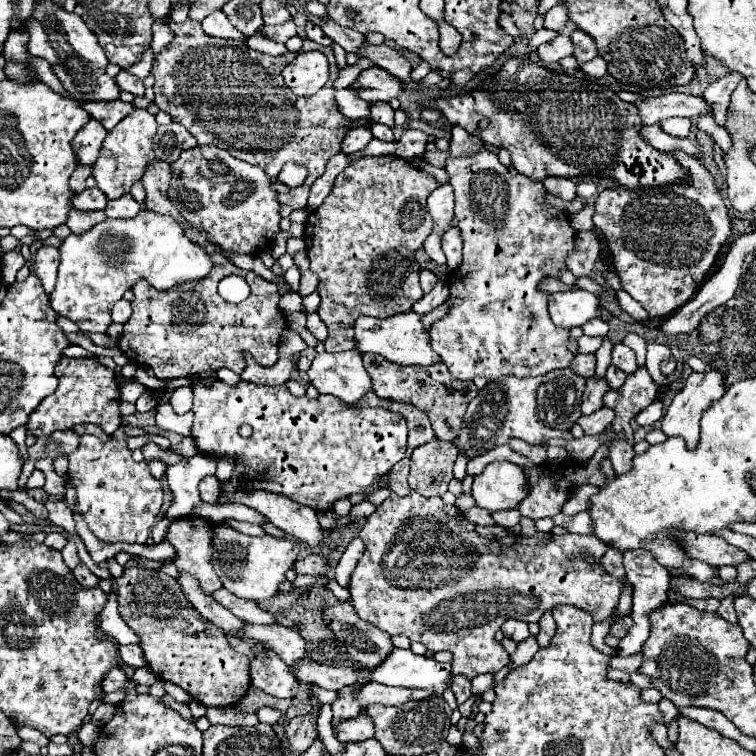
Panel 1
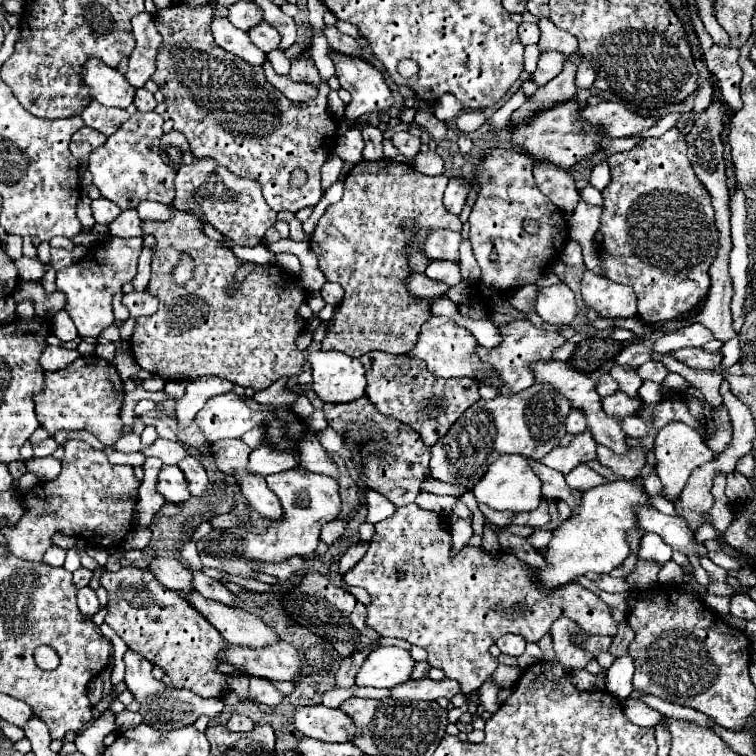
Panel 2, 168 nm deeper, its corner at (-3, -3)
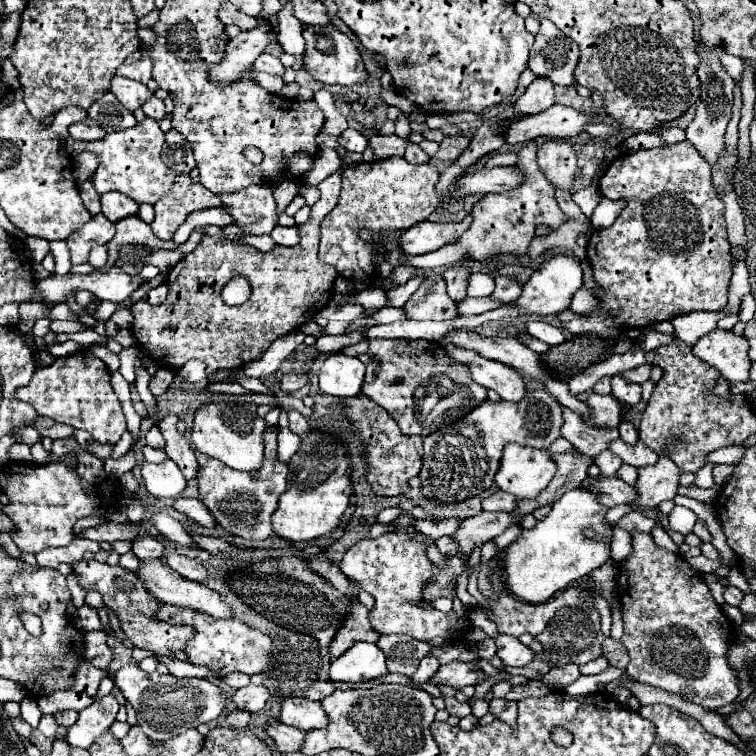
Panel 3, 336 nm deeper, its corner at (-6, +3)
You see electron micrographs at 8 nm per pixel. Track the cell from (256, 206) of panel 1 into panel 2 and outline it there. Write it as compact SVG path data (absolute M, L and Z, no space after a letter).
M196 159L190 165L178 169L176 179L176 197L174 205L180 211L196 211L206 217L206 221L218 229L222 235L230 237L234 245L256 247L264 241L264 233L270 225L276 223L276 211L270 211L262 189L256 179L242 179L234 175L228 167L214 163L212 159Z

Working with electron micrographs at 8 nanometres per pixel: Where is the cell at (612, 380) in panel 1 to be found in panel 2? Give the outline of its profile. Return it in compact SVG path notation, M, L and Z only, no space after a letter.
M604 373L604 375L600 375L600 379L598 379L596 391L598 391L598 395L600 395L600 397L606 397L606 395L614 395L614 393L618 391L618 383L614 383L612 375Z

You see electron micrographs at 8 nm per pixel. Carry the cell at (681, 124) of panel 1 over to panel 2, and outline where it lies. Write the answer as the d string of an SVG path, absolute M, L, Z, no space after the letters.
M672 127L670 131L666 131L662 137L658 139L644 139L638 147L634 147L632 151L624 151L624 153L614 153L608 157L610 163L610 171L612 171L612 181L610 185L602 191L604 197L604 211L600 217L600 237L602 243L598 247L598 255L604 263L606 269L606 277L614 283L624 283L628 287L634 289L634 293L638 295L638 317L644 323L666 323L672 319L680 319L686 317L694 311L700 309L700 305L706 299L706 293L710 289L710 275L708 269L718 253L718 227L716 227L716 219L714 219L714 207L710 203L710 193L706 191L706 187L702 187L702 183L698 183L698 177L694 175L694 169L686 157L686 137L678 127Z

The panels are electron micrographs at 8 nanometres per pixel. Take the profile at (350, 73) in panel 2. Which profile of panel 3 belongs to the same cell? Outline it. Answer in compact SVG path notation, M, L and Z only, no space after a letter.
M303 25L303 37L305 37L305 69L309 75L323 83L323 85L355 85L361 81L367 81L367 71L363 67L363 59L353 45L353 41L343 35L335 25Z

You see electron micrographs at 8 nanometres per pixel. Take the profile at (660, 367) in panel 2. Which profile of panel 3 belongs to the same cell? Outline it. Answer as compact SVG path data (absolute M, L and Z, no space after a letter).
M641 365L641 367L635 367L635 369L629 369L629 371L625 371L625 373L619 373L623 379L627 379L627 381L631 381L631 383L643 383L643 381L647 381L649 379L649 375L651 375L651 365Z

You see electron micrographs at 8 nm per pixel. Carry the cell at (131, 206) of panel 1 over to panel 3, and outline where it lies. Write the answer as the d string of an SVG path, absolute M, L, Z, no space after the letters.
M137 215L121 219L115 225L117 225L117 233L115 233L115 237L109 243L109 249L107 249L109 251L109 259L103 265L107 269L115 263L121 245L149 245L153 249L165 249L167 247L159 237L153 235L151 227L145 221L141 221Z

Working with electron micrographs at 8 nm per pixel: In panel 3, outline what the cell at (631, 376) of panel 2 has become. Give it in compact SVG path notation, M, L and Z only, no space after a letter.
M615 375L611 383L613 383L611 395L615 395L621 403L625 403L625 405L635 405L635 403L641 401L641 385L633 385L633 383L625 381L625 379L619 377L619 375Z

